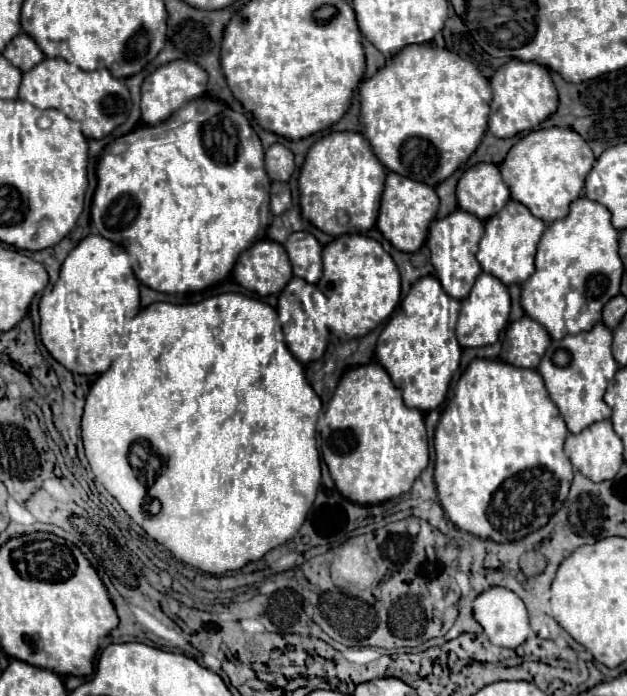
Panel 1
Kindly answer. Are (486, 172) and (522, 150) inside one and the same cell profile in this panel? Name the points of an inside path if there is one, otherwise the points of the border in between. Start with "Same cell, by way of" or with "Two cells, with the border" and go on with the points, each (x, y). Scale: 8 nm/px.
Two cells, with the border (499, 166), (502, 178), (504, 179), (504, 182), (509, 186), (510, 198)

